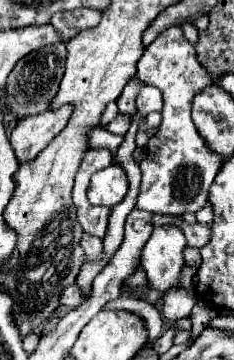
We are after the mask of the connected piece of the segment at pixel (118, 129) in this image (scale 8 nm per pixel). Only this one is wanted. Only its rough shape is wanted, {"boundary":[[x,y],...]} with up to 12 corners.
{"boundary":[[118,115],[105,129],[114,135],[126,135],[132,119]]}

